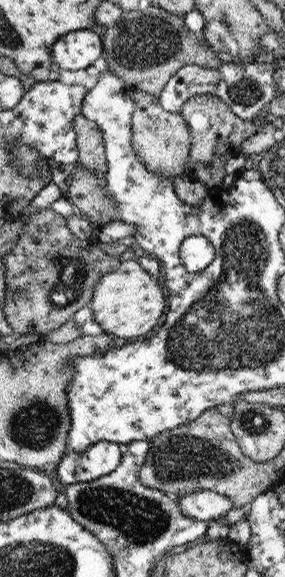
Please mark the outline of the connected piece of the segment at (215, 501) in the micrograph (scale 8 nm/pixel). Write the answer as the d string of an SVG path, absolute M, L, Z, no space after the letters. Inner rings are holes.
M208 490L189 494L177 500L185 515L201 521L217 519L219 515L223 515L233 508L233 501L229 497Z

